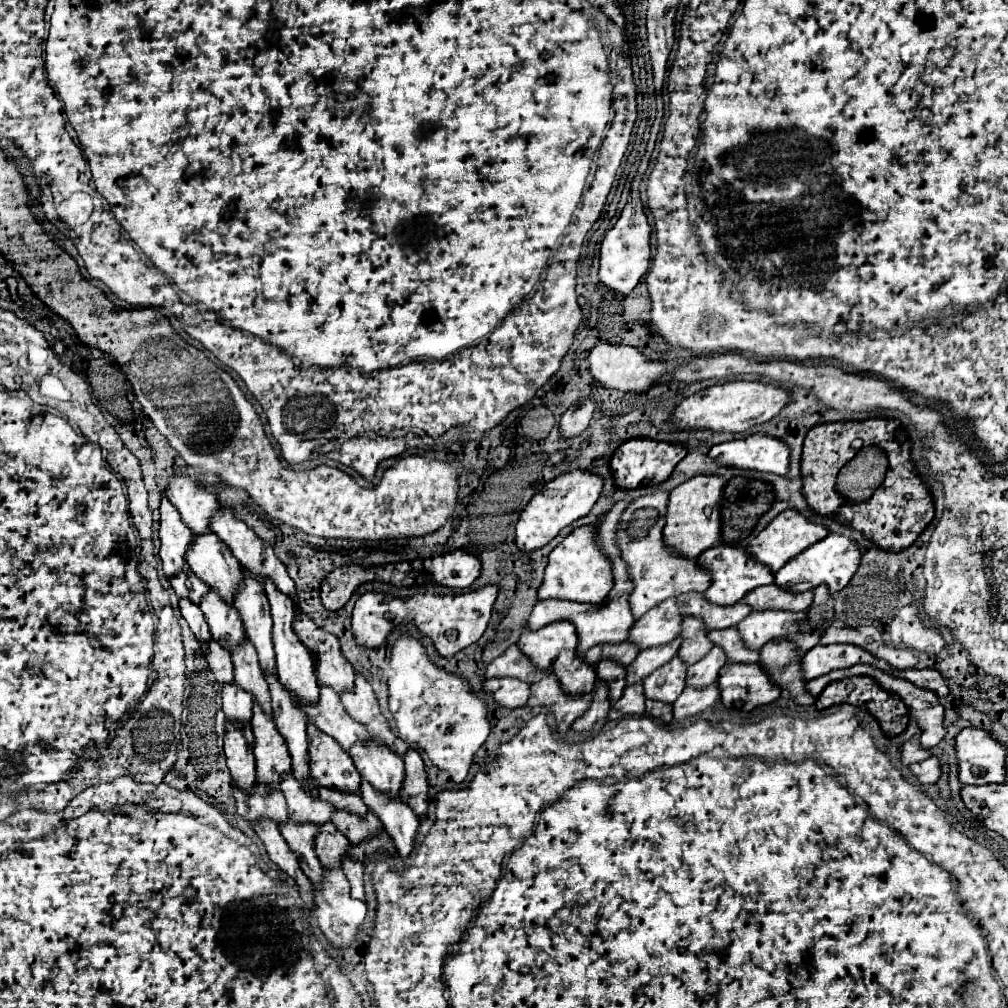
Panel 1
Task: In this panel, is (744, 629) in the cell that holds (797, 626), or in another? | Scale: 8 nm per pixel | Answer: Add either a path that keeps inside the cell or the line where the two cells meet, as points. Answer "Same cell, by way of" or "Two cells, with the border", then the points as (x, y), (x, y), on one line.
Same cell, by way of (777, 630)

